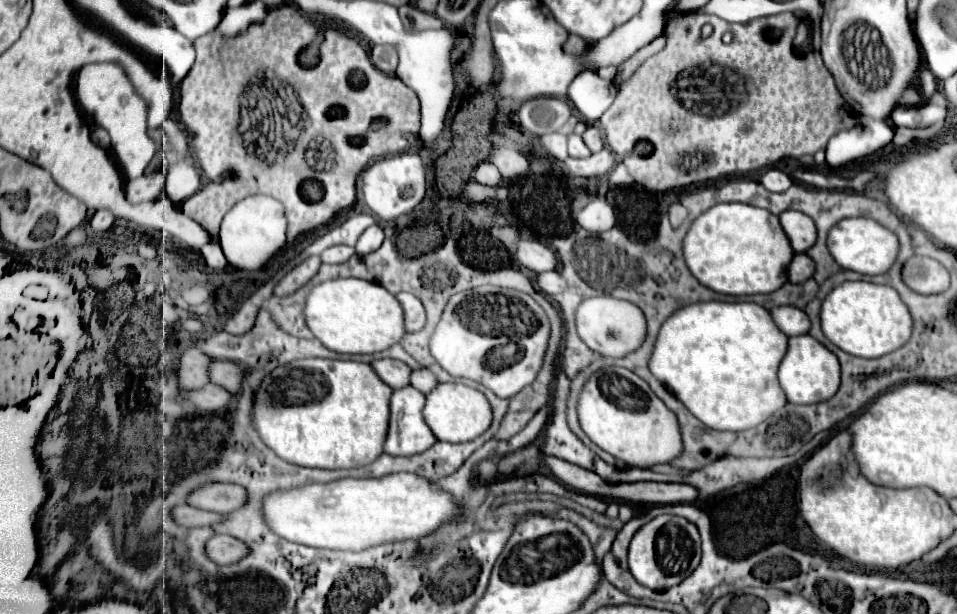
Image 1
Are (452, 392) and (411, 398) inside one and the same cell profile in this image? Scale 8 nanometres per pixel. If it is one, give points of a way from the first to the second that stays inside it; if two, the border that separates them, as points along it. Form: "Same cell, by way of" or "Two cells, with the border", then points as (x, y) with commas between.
Two cells, with the border (425, 394), (422, 415), (437, 440)

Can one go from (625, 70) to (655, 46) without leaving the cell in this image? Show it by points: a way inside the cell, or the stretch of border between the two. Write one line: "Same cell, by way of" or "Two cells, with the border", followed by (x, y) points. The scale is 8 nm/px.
Same cell, by way of (640, 56)

